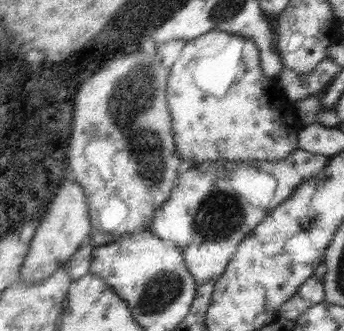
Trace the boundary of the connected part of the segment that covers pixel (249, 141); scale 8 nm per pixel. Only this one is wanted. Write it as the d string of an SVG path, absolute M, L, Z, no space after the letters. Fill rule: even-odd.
M211 30L203 36L186 41L167 80L167 107L172 118L175 147L190 166L206 166L221 160L275 161L287 158L298 148L297 137L289 130L288 122L293 105L283 98L278 79L263 75L257 45L244 36L223 30Z

